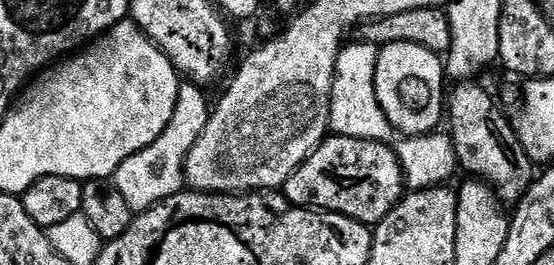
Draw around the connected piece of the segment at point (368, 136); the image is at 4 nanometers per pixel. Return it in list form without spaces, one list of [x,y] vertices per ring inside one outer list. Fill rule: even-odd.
[[[367,43],[351,46],[342,50],[337,59],[330,106],[331,132],[339,136],[391,144],[393,137],[396,137],[396,131],[388,123],[375,91],[375,68],[380,60],[379,48]],[[358,77],[362,77],[366,85],[358,85]]]

